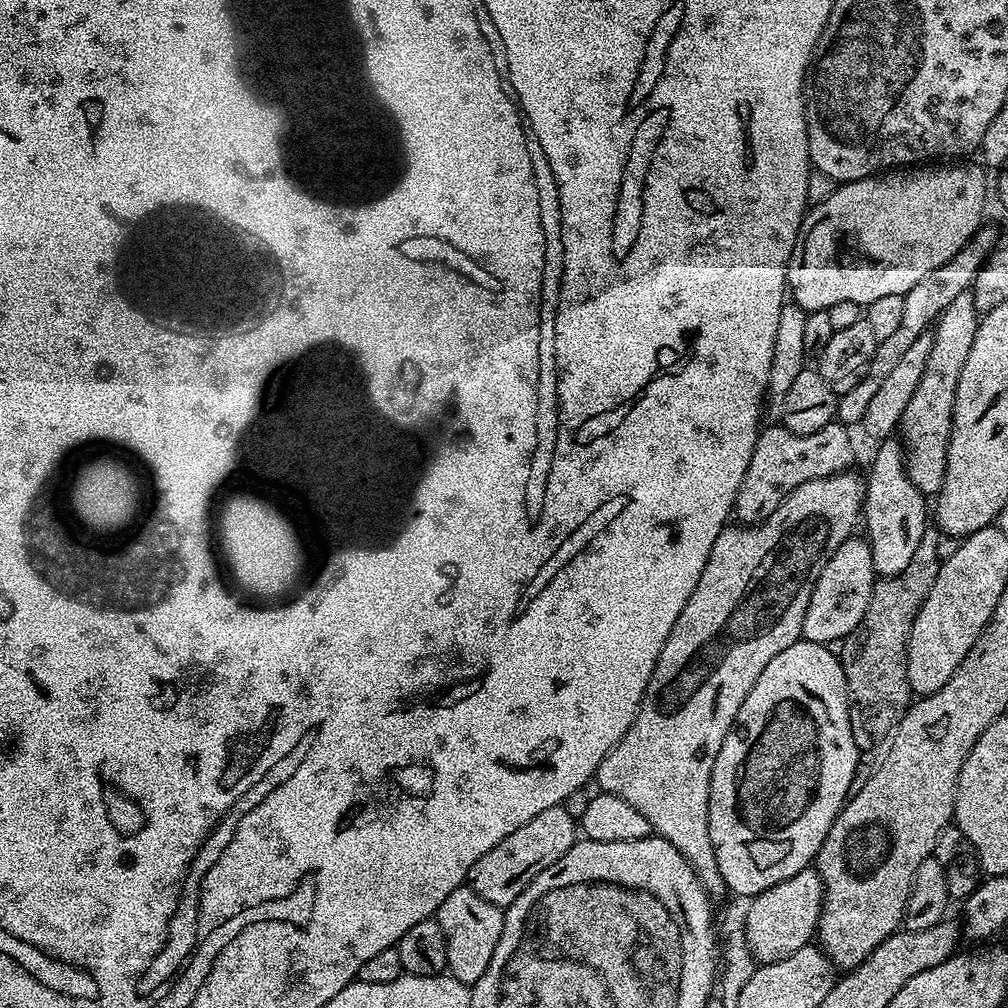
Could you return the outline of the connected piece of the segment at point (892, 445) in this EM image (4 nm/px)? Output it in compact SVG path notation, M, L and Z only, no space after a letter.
M896 438L881 440L875 445L876 457L868 468L866 483L864 485L864 506L862 509L863 527L868 527L866 539L872 551L872 570L877 577L897 576L902 570L906 570L910 558L914 558L914 550L918 550L918 542L922 542L924 529L930 524L930 508L926 503L923 492L918 491L914 482L910 482L906 467L906 453L901 441Z

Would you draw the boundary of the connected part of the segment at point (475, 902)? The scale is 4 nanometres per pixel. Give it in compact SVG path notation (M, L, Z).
M461 886L453 890L434 917L442 926L442 934L446 938L447 975L465 986L471 986L482 978L482 974L486 974L486 966L490 966L494 946L498 946L498 938L502 934L504 913L505 909L486 902L486 898L478 898L472 888Z

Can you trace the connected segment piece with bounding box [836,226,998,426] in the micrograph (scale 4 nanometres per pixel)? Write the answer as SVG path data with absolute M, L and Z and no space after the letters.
M981 226L968 239L968 245L958 254L954 254L954 258L950 258L950 262L938 266L938 270L930 270L930 274L926 274L926 278L922 278L922 282L918 282L918 286L914 286L903 296L906 307L902 317L902 326L897 327L896 333L891 338L886 338L877 343L874 358L870 358L870 366L864 377L851 390L843 393L837 399L836 420L839 423L845 426L853 426L852 424L859 425L863 421L866 406L870 406L870 401L877 393L878 386L882 386L882 382L890 375L890 370L894 370L894 366L898 366L898 362L902 362L906 350L910 350L910 346L914 346L914 341L923 332L929 331L935 325L946 310L946 306L950 306L950 302L954 302L954 298L958 298L958 294L971 289L978 270L984 265L985 260L996 251L997 247L998 241L996 241L995 230L988 228L988 226Z

